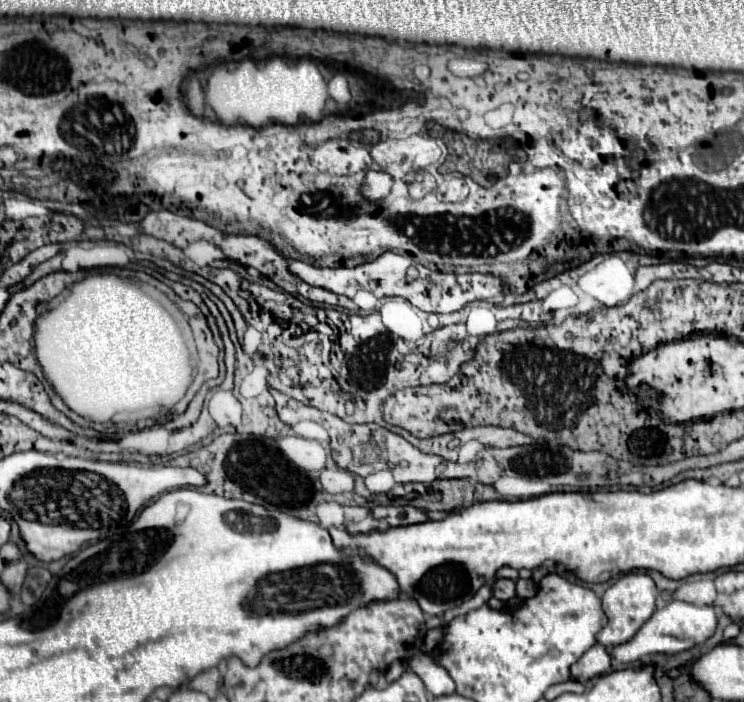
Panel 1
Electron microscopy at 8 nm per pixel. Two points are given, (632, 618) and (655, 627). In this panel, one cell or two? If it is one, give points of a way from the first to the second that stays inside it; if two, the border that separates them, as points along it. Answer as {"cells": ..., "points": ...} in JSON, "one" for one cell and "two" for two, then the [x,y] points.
{"cells":"two","points":[[608,648],[629,641],[651,618],[656,608]]}

